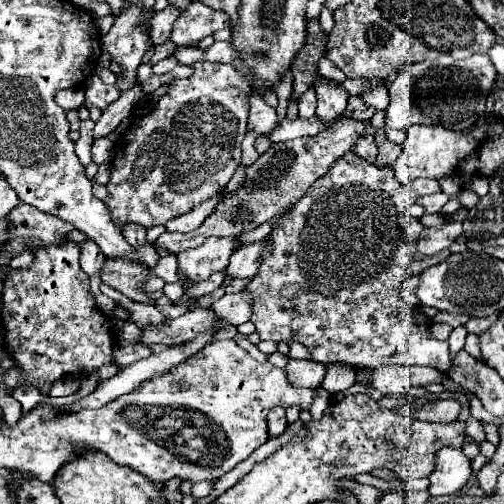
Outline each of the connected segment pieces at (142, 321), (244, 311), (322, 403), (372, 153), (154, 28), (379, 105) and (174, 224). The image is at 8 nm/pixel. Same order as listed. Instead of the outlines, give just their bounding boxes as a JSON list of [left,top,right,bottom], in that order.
[[101,284,167,330],[211,290,253,326],[311,388,329,420],[353,120,377,164],[151,6,181,44],[359,88,389,110],[165,194,221,232]]

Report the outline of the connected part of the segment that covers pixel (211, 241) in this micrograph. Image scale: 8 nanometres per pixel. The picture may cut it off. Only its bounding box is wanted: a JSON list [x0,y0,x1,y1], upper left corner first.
[177,236,237,282]

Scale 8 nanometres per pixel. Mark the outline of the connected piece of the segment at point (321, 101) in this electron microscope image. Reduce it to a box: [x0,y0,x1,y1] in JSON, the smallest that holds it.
[315,82,347,126]

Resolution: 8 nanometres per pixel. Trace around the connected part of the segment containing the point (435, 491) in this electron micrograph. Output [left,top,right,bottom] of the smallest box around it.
[429,446,471,496]

